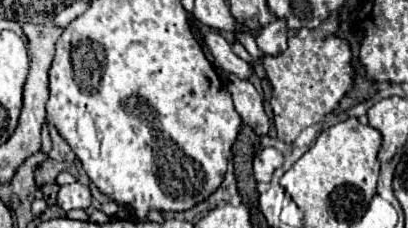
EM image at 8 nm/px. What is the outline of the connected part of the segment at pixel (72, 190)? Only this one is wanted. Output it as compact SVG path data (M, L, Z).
M76 181L72 185L60 187L58 205L64 211L70 211L70 209L88 209L90 203L92 203L92 195L90 195L90 189L86 185Z

